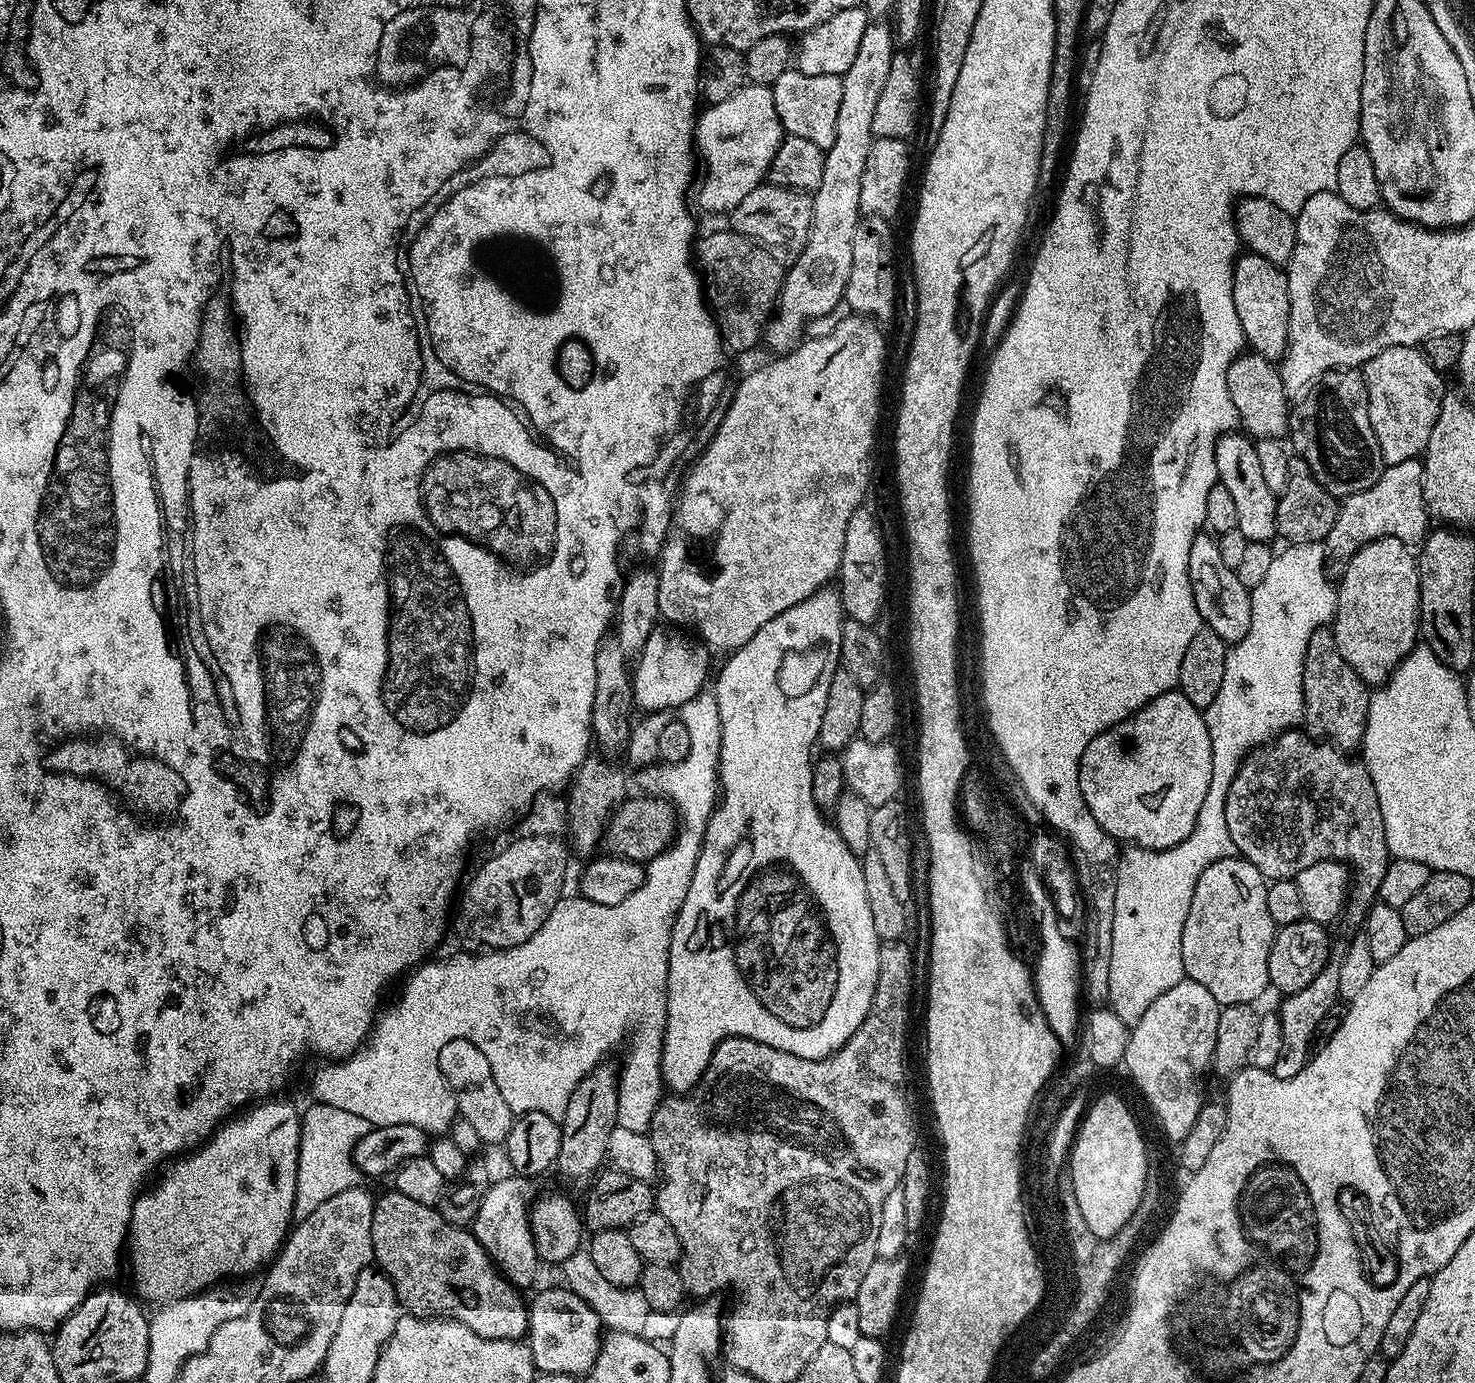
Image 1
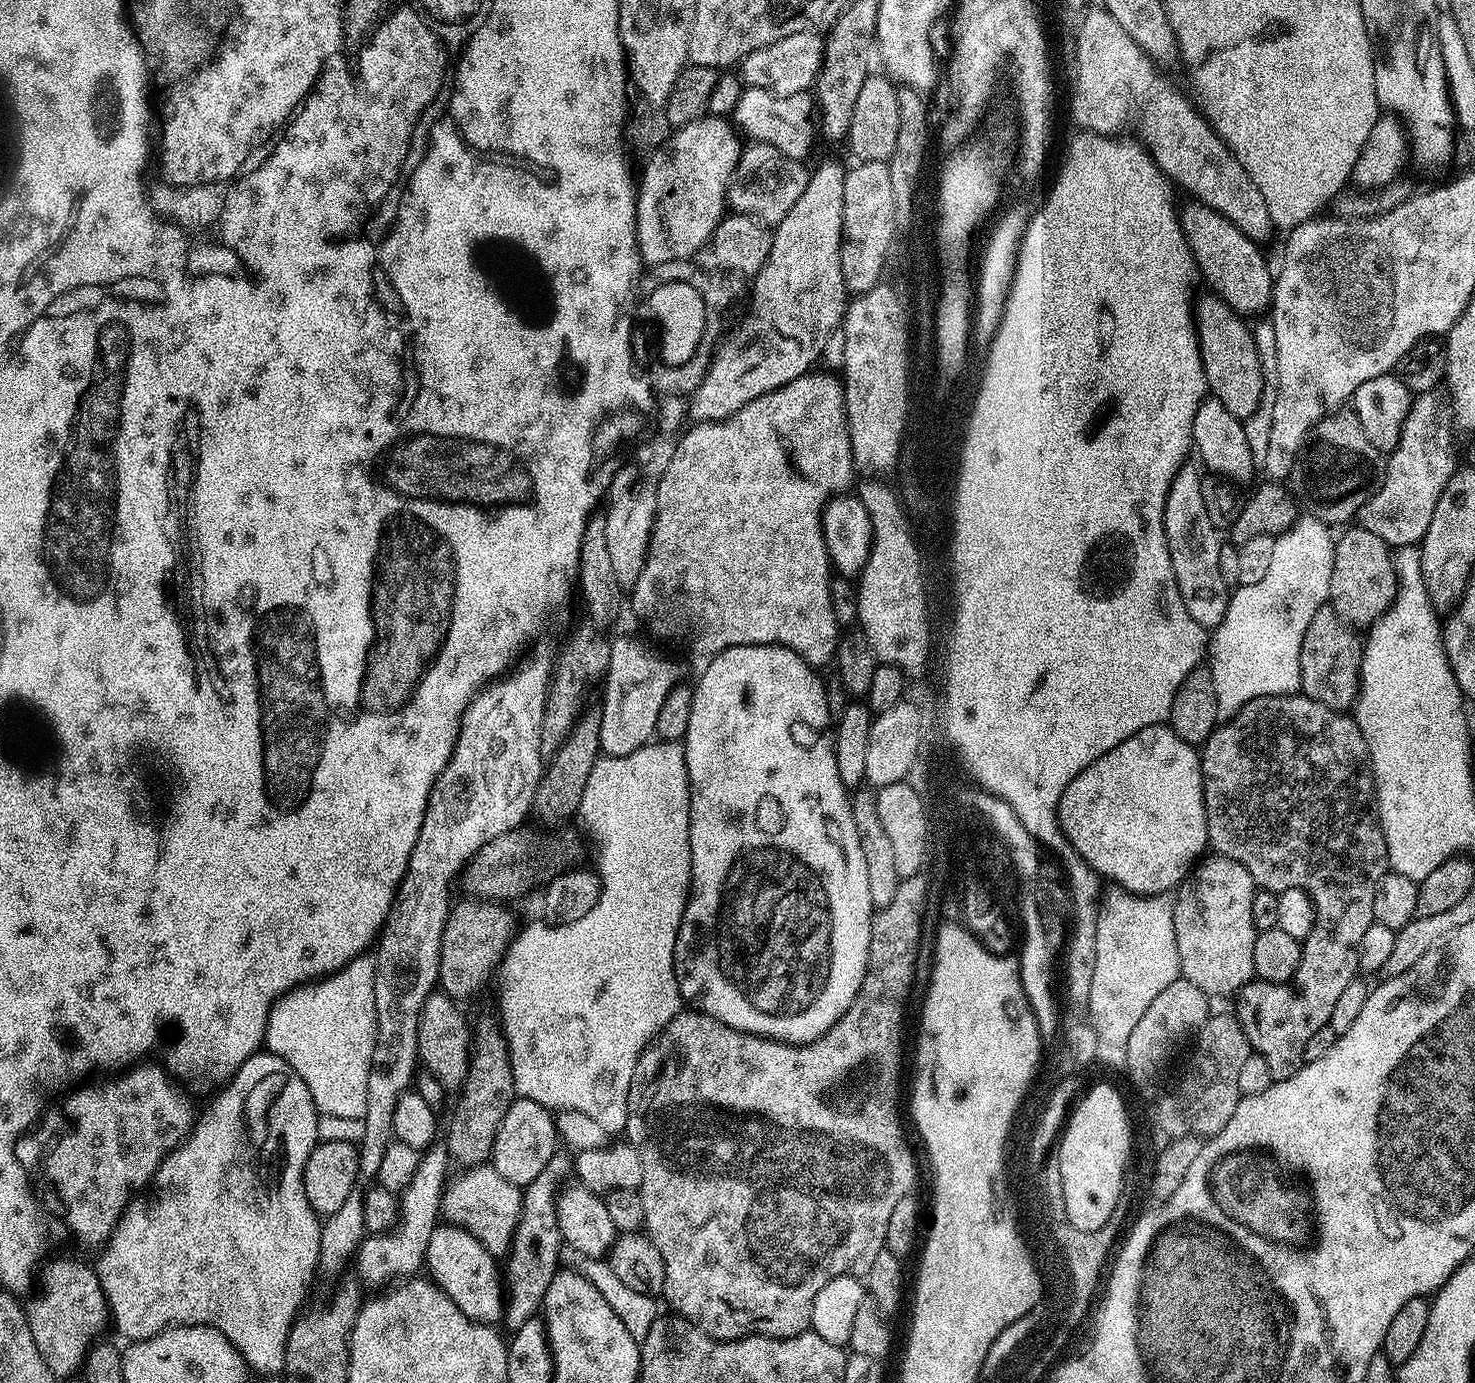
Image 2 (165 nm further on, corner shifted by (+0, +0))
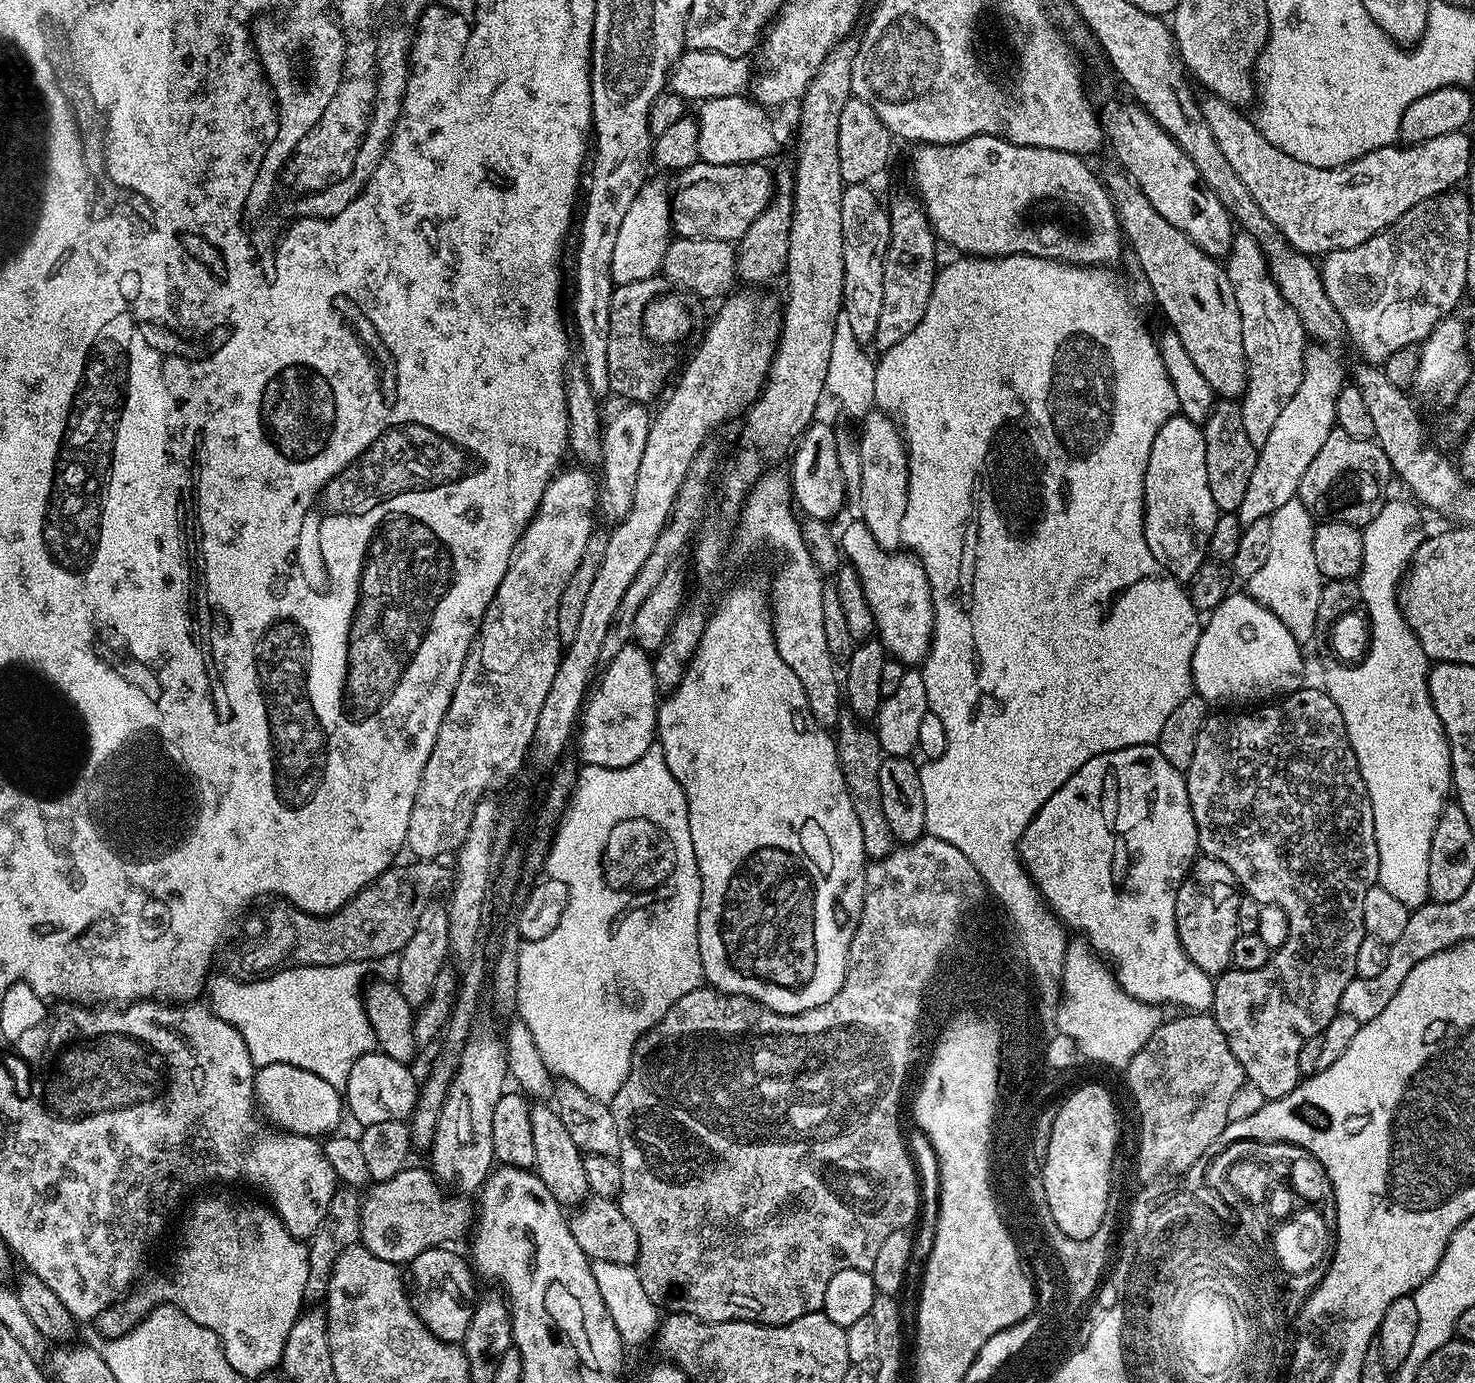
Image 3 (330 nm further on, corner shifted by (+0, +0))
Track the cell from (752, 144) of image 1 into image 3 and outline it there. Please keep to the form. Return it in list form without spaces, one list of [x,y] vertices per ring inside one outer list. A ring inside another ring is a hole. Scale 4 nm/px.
[[[649,179],[641,186],[634,202],[630,202],[626,218],[622,218],[622,227],[618,230],[618,238],[614,245],[614,258],[610,261],[613,285],[650,279],[661,271],[670,243],[671,218],[670,188],[660,180]]]

